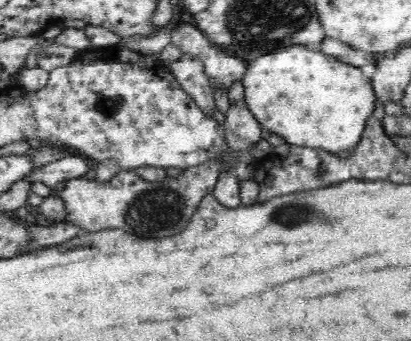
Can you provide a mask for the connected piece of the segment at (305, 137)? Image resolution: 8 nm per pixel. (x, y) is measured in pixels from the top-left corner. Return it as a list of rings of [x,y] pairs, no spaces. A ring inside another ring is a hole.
[[[289,46],[273,54],[265,54],[255,62],[247,62],[247,74],[243,78],[245,104],[249,112],[259,120],[259,124],[273,134],[283,136],[289,146],[307,146],[313,150],[325,150],[329,154],[339,154],[341,150],[355,150],[357,142],[367,130],[367,122],[375,112],[375,86],[373,80],[365,78],[361,68],[343,64],[315,48],[309,46]]]

